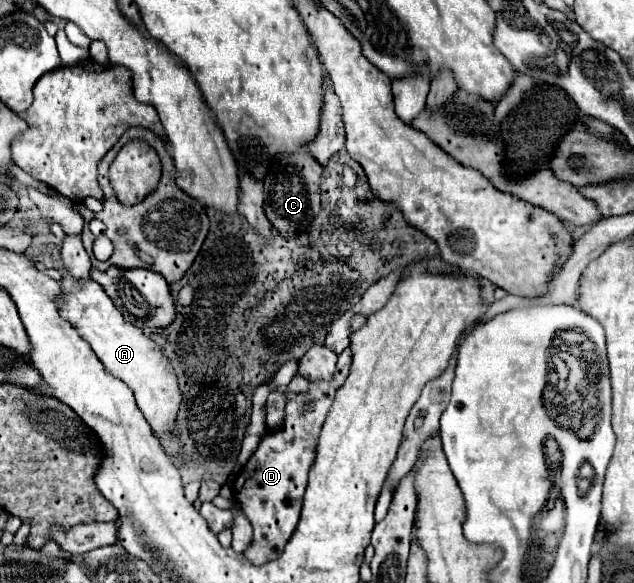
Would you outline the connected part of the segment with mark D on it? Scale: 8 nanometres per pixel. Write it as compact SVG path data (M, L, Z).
M348 346L344 354L338 356L336 374L332 382L312 382L308 394L288 394L284 426L276 432L266 430L256 452L234 480L234 500L238 500L244 516L250 520L254 528L252 542L244 550L244 556L254 566L276 560L298 526L308 470L316 460L318 436L334 402L336 390L348 378L350 364L352 364L352 348Z

